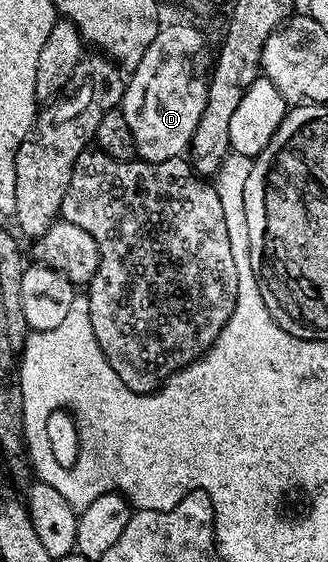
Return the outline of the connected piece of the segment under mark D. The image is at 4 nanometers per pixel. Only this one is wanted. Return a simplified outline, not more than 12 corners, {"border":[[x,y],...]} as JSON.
{"border":[[184,23],[161,26],[119,104],[137,158],[190,146],[212,51]]}

